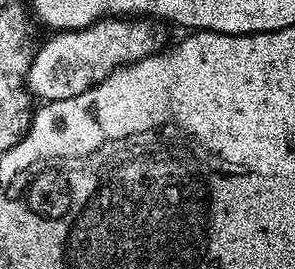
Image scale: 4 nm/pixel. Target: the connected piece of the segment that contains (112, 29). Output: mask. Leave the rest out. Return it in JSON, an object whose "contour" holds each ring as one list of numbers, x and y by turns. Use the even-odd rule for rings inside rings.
{"contour":[[107,16,78,32,55,31,51,40,43,39,38,45,26,79,27,89,31,97,38,99,39,96,42,102,76,98,76,94,84,94,84,90,104,82,116,68,125,68,163,51,168,44,165,30,154,18]]}

